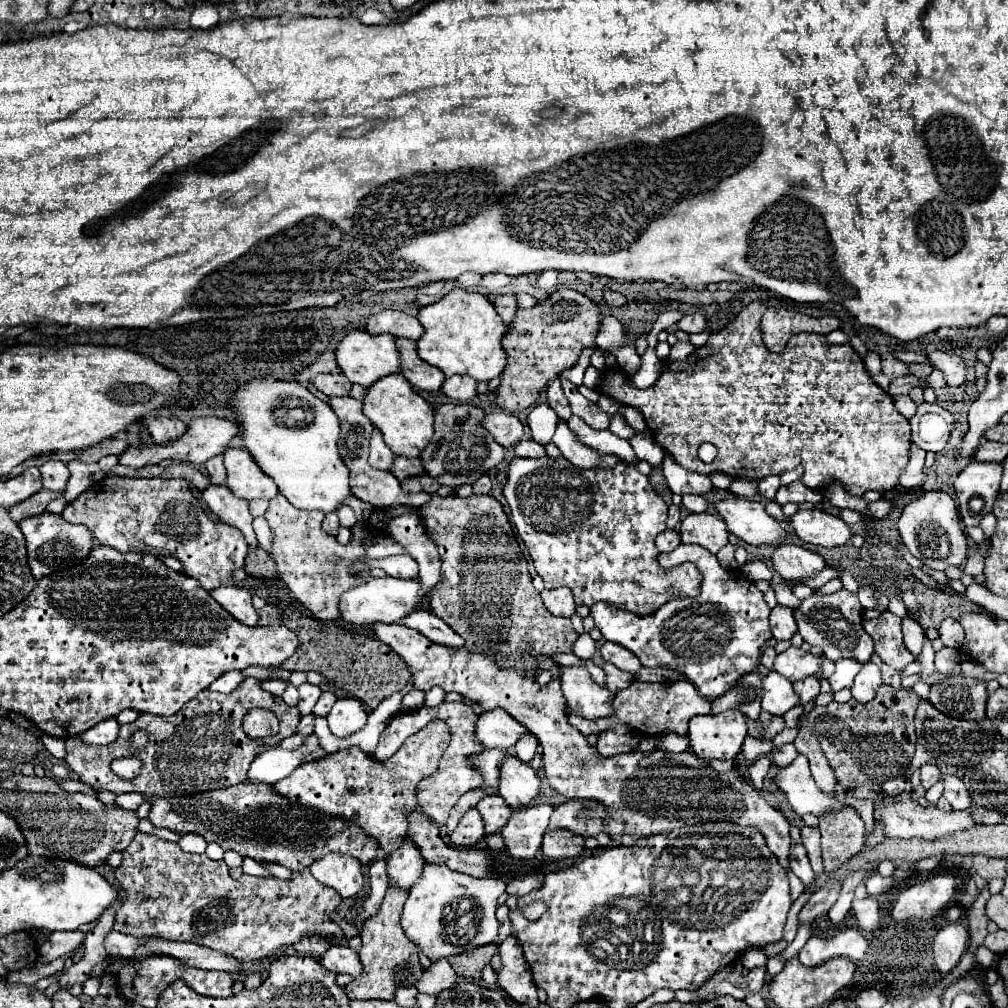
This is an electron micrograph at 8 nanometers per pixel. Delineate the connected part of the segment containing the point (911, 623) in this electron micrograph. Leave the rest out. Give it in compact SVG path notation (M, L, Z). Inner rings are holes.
M906 616L904 622L902 622L902 634L904 634L904 644L906 644L906 648L908 648L914 656L918 656L918 654L922 652L924 640L926 640L926 636L924 636L924 632L922 632L922 626L920 626L914 618Z

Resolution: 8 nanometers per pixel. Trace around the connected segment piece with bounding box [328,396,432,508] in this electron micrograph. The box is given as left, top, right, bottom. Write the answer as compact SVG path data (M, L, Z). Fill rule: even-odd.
M346 396L346 398L330 398L328 400L330 408L334 410L334 414L340 420L340 438L338 438L338 452L342 454L342 460L346 462L348 470L350 470L350 492L352 496L356 496L362 502L368 502L376 508L384 508L384 506L394 506L394 504L406 504L406 506L418 507L428 503L432 495L428 493L410 493L404 492L400 488L398 478L394 476L384 476L382 470L374 470L368 464L368 440L370 434L374 430L374 426L366 420L366 416L362 414L362 402Z

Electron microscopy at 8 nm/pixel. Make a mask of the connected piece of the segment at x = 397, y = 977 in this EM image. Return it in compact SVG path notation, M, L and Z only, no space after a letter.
M390 886L380 904L380 912L364 922L364 928L360 932L362 948L358 952L362 974L346 986L350 1000L394 1000L396 988L412 986L420 978L422 966L418 960L418 946L404 934L400 926L400 914L406 902L406 894L406 890Z

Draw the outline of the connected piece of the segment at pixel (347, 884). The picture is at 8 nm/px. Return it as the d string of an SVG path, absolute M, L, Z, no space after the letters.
M326 854L326 858L310 866L310 872L318 882L334 888L342 898L358 894L364 886L362 866L348 854Z

